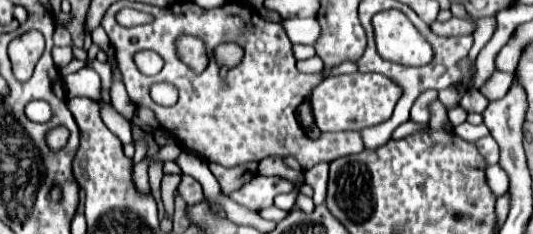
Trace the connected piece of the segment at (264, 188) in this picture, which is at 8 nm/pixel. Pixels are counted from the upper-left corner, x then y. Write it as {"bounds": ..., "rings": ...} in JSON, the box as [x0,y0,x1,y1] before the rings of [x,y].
{"bounds":[231,176,293,210],"rings":[[[253,176],[247,184],[231,192],[231,200],[247,206],[249,210],[263,210],[273,206],[273,198],[283,192],[291,192],[293,184],[281,178],[267,178],[267,176]]]}

